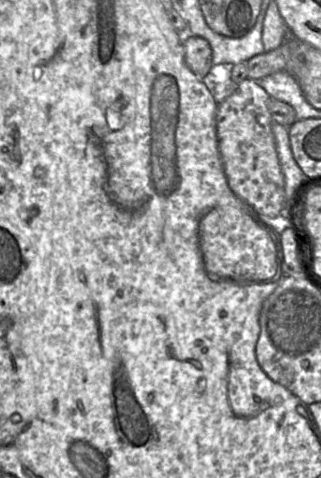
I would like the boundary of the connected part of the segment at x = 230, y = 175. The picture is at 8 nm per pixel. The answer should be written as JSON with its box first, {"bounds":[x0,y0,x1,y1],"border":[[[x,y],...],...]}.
{"bounds":[217,79,284,218],"border":[[[252,79],[236,85],[234,92],[217,105],[218,149],[225,176],[232,192],[261,218],[275,218],[284,206],[284,176],[279,164],[268,93]]]}

